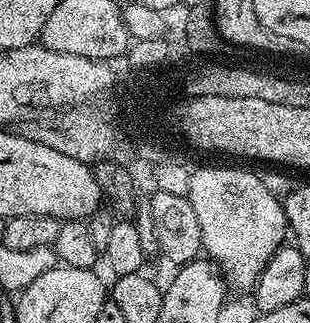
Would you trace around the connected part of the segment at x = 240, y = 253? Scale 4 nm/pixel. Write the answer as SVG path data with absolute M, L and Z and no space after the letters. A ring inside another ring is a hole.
M203 166L192 169L189 192L186 196L193 204L193 213L201 224L201 240L206 257L219 267L224 283L232 291L247 290L254 287L261 276L265 264L284 245L289 234L287 214L283 211L282 201L258 178L247 170L234 170L231 166Z

